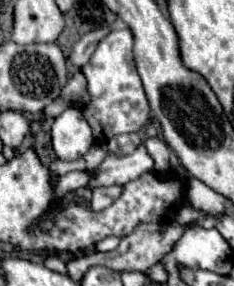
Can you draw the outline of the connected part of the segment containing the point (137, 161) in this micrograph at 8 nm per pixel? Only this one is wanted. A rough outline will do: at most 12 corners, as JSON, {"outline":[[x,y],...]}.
{"outline":[[140,144],[122,158],[108,154],[88,188],[126,184],[152,172],[154,160]]}

